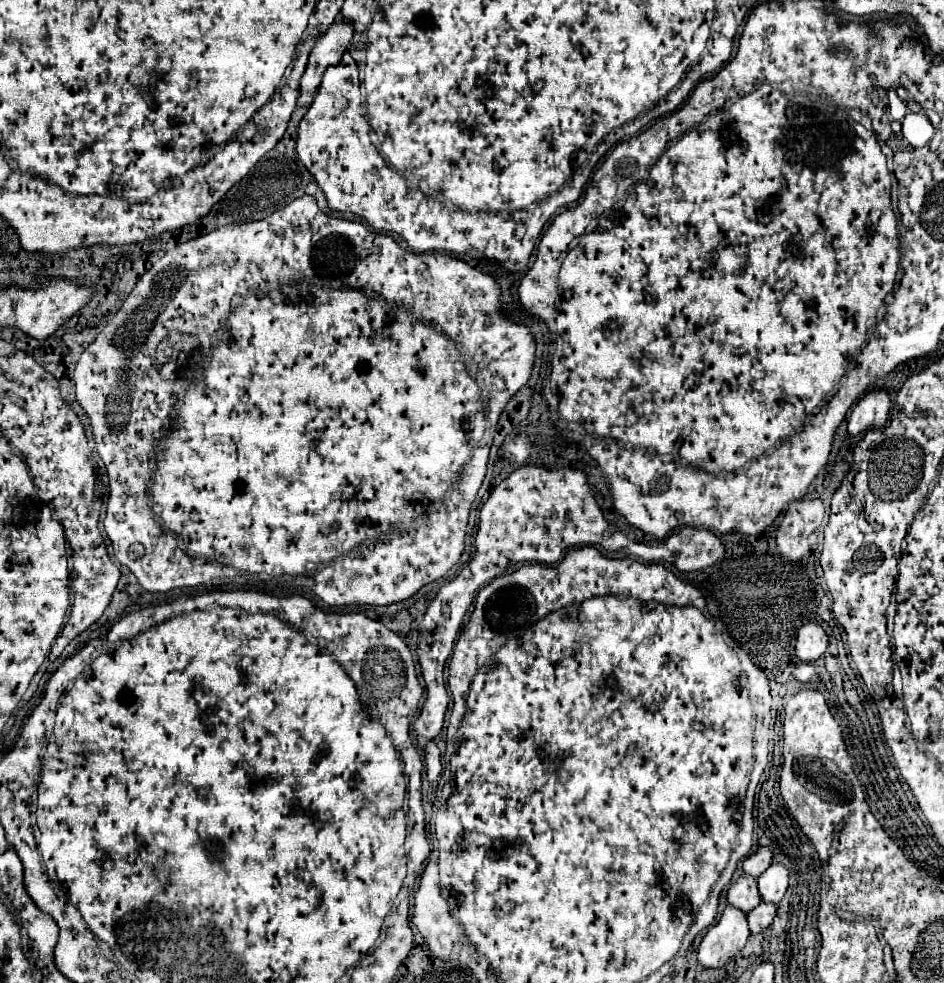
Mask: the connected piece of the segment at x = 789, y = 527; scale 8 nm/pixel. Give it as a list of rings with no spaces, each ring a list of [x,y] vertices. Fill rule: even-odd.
[[[819,498],[791,502],[777,530],[779,554],[789,560],[809,556],[809,534],[815,532],[825,518],[825,504]]]

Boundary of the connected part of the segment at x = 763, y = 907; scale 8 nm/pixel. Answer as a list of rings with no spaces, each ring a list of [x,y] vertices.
[[[761,902],[757,904],[749,914],[749,928],[751,928],[751,934],[757,934],[757,932],[763,932],[775,918],[775,912],[777,912],[777,906],[773,902]]]

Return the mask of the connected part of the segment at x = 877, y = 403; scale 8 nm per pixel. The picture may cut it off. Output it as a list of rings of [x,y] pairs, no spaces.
[[[873,386],[853,408],[849,416],[849,434],[857,436],[865,428],[879,428],[887,422],[891,398],[885,388]]]

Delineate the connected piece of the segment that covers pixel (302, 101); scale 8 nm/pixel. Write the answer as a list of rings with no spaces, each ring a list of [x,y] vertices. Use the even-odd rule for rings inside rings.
[[[337,16],[333,26],[329,26],[329,30],[317,40],[317,44],[309,56],[309,66],[301,78],[301,96],[297,102],[299,108],[311,106],[311,102],[317,94],[317,88],[321,84],[323,72],[327,70],[327,66],[341,62],[351,38],[353,38],[353,32],[355,32],[355,28],[353,28],[351,20]]]

